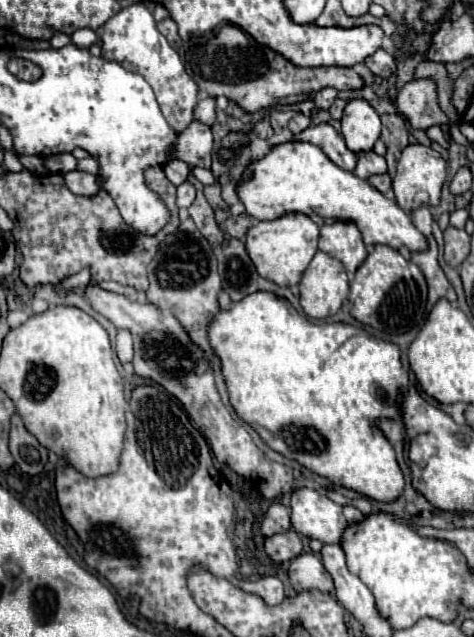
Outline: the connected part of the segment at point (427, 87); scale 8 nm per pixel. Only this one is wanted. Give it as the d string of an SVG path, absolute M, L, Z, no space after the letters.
M419 78L407 82L395 100L397 112L415 130L441 126L447 118L437 100L437 84L433 78Z

